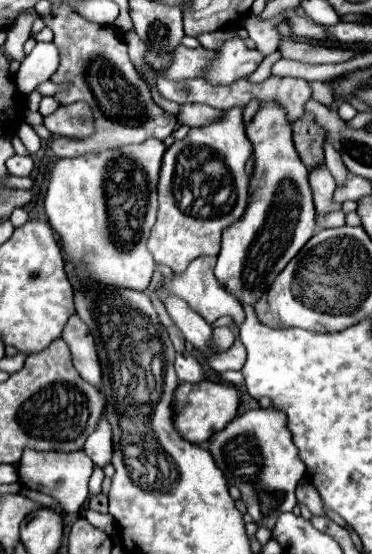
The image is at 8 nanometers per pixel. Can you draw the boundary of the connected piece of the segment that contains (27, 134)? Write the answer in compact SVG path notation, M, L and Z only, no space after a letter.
M21 123L21 125L17 127L17 137L23 141L25 149L27 149L31 155L37 153L37 149L39 149L39 145L41 145L41 139L39 139L39 135L33 131L31 125Z

